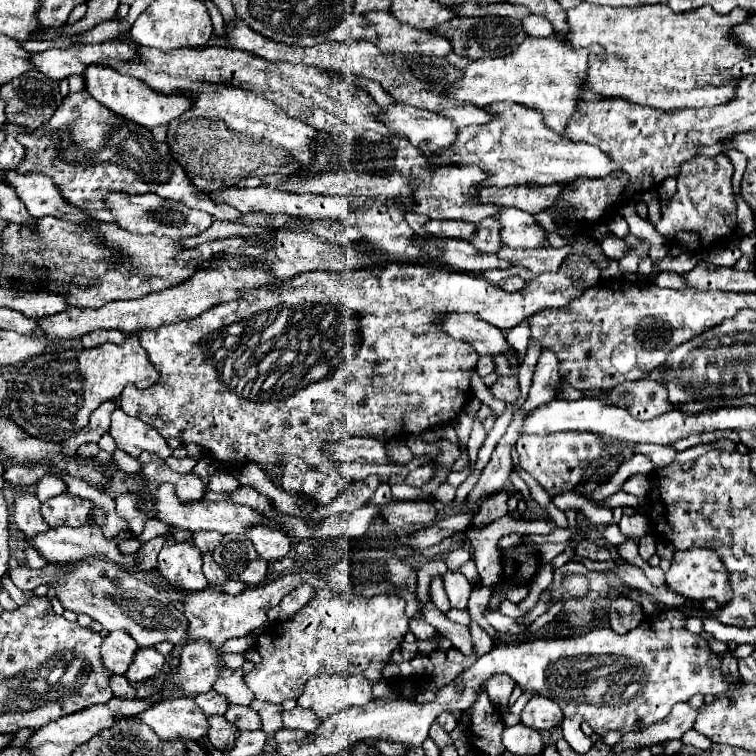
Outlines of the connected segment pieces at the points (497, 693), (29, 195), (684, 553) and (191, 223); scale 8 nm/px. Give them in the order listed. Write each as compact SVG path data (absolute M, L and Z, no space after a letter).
M497 674L497 676L493 676L493 678L487 680L485 688L487 688L485 692L489 694L491 702L497 708L507 708L507 702L509 702L509 696L511 696L511 692L515 688L515 682L507 674Z
M9 170L5 178L15 188L19 200L33 218L53 216L69 222L97 222L89 212L77 210L77 206L65 202L65 198L61 198L61 190L57 190L57 186L45 174L21 176L15 170Z
M709 548L675 550L675 554L673 554L673 566L665 574L665 584L673 592L677 592L677 594L681 594L681 596L685 596L685 598L689 598L693 602L701 602L701 600L713 598L719 604L725 604L733 596L731 594L733 590L729 586L729 572L725 570L721 558L713 550L709 550Z
M113 192L107 196L107 206L109 206L111 214L115 216L117 224L123 230L129 230L133 234L161 234L161 236L169 236L173 240L183 240L183 238L197 236L197 234L205 232L213 222L211 214L205 214L201 210L193 210L193 208L185 206L183 202L163 200L157 194L125 196L125 194Z

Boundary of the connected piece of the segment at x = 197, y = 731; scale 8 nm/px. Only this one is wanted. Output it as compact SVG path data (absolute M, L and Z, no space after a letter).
M191 698L165 700L149 710L141 712L139 718L155 730L159 738L193 738L201 740L207 736L209 722L201 708Z

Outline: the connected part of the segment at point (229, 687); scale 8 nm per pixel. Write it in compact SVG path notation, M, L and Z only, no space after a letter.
M227 668L225 674L221 674L221 678L217 678L217 682L213 684L213 690L223 694L231 704L249 706L255 700L253 692L243 682L243 672L241 670L229 670Z

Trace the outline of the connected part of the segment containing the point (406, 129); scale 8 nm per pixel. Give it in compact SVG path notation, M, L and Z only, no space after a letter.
M395 104L395 106L391 106L391 108L385 110L385 114L381 116L381 120L393 132L397 132L399 136L407 138L417 150L425 152L427 156L433 154L433 152L439 152L439 150L449 148L455 142L455 138L457 138L457 128L455 128L455 124L449 118L445 118L441 114L435 114L435 112L429 112L429 110L417 110L415 106Z

